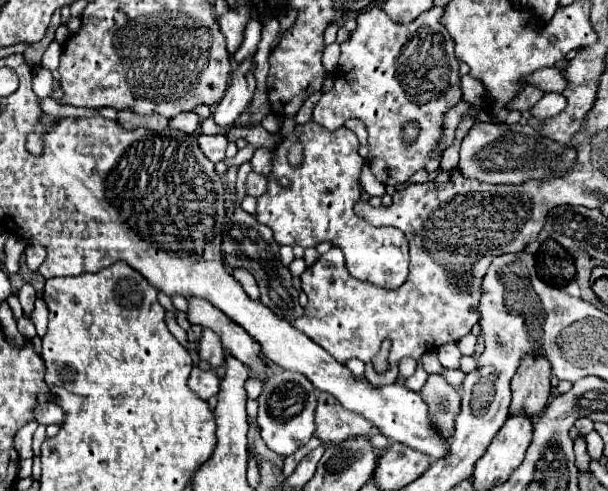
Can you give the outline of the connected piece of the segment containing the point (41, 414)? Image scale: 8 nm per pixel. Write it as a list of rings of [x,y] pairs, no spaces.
[[[39,403],[35,407],[35,419],[41,425],[63,425],[65,421],[65,413],[59,405],[53,403]]]

